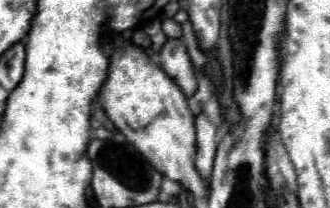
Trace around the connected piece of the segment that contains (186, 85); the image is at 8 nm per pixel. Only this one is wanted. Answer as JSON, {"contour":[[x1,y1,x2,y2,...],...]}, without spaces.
{"contour":[[167,40,159,52,159,64,169,78,183,90,185,96,191,96,197,90,197,72,189,60,185,44,181,40]]}

